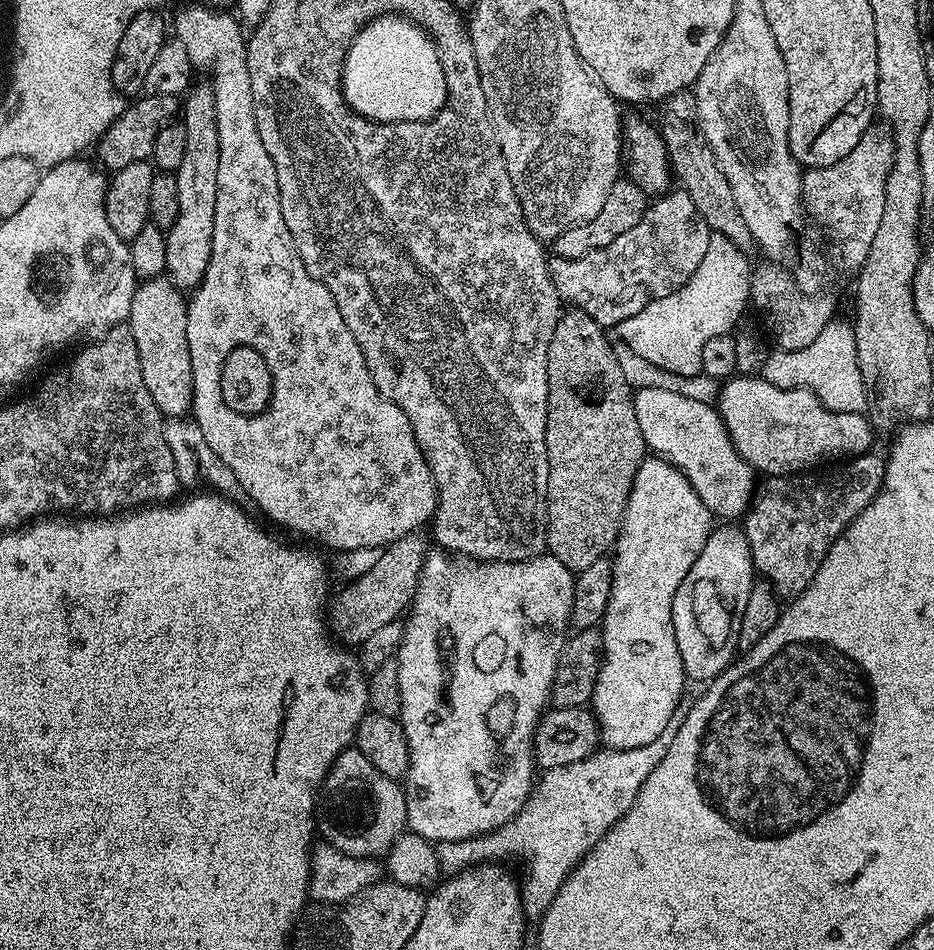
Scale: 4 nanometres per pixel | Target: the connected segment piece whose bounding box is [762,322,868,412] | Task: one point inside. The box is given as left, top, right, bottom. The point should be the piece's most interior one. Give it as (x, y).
(829, 368)

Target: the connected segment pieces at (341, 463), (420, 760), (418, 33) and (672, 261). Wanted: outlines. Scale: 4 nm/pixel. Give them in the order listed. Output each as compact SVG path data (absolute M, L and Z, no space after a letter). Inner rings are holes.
M207 3L188 4L176 16L176 28L174 24L175 39L182 42L182 46L186 46L186 54L190 54L190 62L193 69L209 68L212 71L210 83L214 90L214 110L218 110L218 206L214 206L214 246L210 254L210 266L206 266L206 274L202 278L202 282L187 297L188 313L186 314L186 343L190 345L190 371L194 374L194 394L192 395L192 411L191 419L196 421L198 430L202 430L202 438L206 438L210 450L214 450L214 454L218 454L218 458L222 458L222 462L226 462L226 466L230 466L230 470L234 470L234 478L240 484L240 492L248 495L270 519L276 524L281 524L284 528L289 528L292 532L301 532L304 536L313 536L316 540L321 540L328 548L340 548L344 552L353 552L359 548L379 548L398 542L398 538L406 538L406 534L411 532L419 532L425 526L424 523L431 521L436 515L436 483L432 480L432 472L428 468L428 463L424 457L424 452L420 448L419 442L416 440L414 430L410 426L410 422L406 418L406 414L394 402L390 402L380 393L378 386L374 386L374 378L370 378L370 370L364 365L362 350L358 346L358 342L354 338L354 334L350 332L350 326L346 326L346 322L342 318L342 314L338 310L338 306L334 302L334 298L330 294L330 290L326 290L326 286L322 286L322 282L318 282L306 270L306 266L302 266L302 258L298 254L298 246L294 246L294 238L290 234L290 226L286 226L286 218L282 218L282 202L280 201L280 191L278 190L278 174L274 170L274 162L270 158L270 154L266 154L266 146L262 146L262 134L258 134L258 122L254 118L254 94L250 90L250 70L248 69L248 46L245 37L240 37L240 28L242 24L239 19L231 11L221 10L219 8L209 8ZM245 344L254 350L258 350L258 354L262 354L262 358L266 358L266 362L270 366L270 374L272 375L272 400L268 404L268 409L261 412L258 416L243 416L234 410L230 410L230 406L226 406L226 398L222 398L222 366L226 362L226 358L230 354L230 350Z
M432 550L425 555L424 564L420 567L420 576L416 579L416 586L412 593L412 603L410 611L406 616L406 623L404 626L404 637L400 643L399 649L394 657L394 665L396 664L396 688L400 691L400 712L398 711L398 719L402 730L406 734L406 742L410 750L410 766L408 767L408 774L406 777L406 787L404 788L404 797L406 798L406 814L408 815L407 827L411 831L420 835L422 838L431 842L439 842L442 840L470 840L473 837L486 836L490 832L501 828L503 824L508 824L511 820L515 820L516 815L523 810L524 804L532 795L534 787L534 777L538 772L538 765L535 755L532 751L532 739L536 733L536 727L550 704L550 697L552 694L552 683L554 682L554 674L560 665L560 654L564 650L564 645L570 635L570 621L572 618L572 603L574 602L574 586L576 585L575 575L566 567L558 562L558 558L554 558L550 554L541 554L538 556L531 556L528 560L490 560L487 562L460 562L453 559L448 552L444 550Z
M399 14L380 16L371 20L352 39L344 59L342 91L346 101L365 120L393 124L399 120L433 120L448 101L446 74L442 70L436 43L419 24Z
M672 190L653 199L642 214L638 226L630 226L630 230L614 238L610 246L602 246L582 258L573 260L555 254L549 255L550 278L565 305L581 308L583 312L590 314L590 318L594 318L594 322L598 322L601 328L612 330L623 320L630 318L630 314L638 314L638 310L645 308L651 300L666 298L677 292L683 284L690 282L694 270L698 270L702 257L706 255L706 246L710 246L712 235L712 229L704 221L702 214L698 214L690 194L683 190Z

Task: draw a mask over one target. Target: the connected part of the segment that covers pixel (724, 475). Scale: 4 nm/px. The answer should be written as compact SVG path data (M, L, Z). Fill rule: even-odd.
M637 388L632 405L647 451L675 466L694 486L713 517L725 516L728 522L735 521L735 516L743 517L752 503L758 476L732 445L719 411L712 404L674 394L674 390Z

